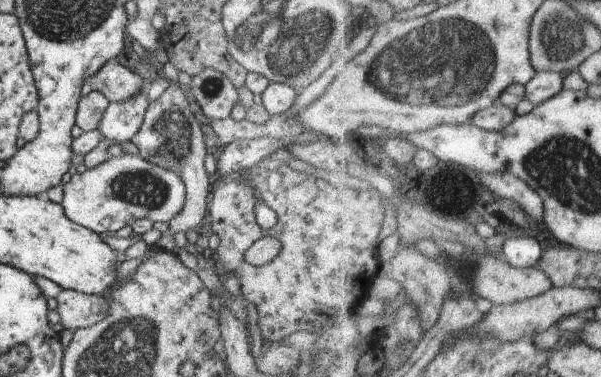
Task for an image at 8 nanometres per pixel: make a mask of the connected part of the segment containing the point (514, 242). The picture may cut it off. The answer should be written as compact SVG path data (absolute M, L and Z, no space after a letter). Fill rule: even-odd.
M510 238L505 240L501 257L512 267L526 269L537 267L543 252L536 238Z

